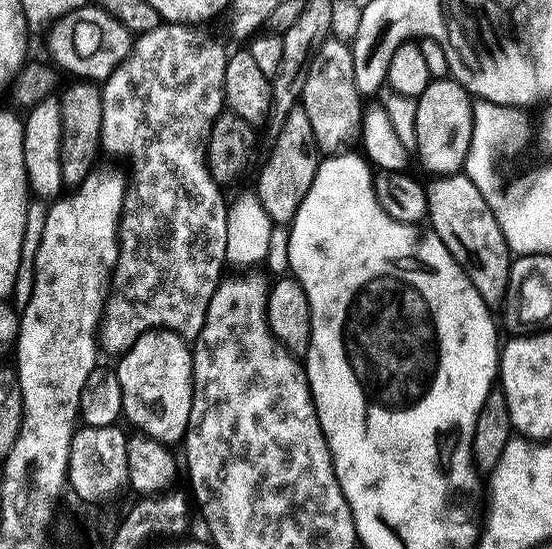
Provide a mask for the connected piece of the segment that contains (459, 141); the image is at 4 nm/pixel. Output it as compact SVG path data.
M450 77L446 79L432 79L431 83L415 100L417 105L417 145L415 151L419 155L419 163L430 174L435 177L454 175L463 171L463 163L467 160L469 145L471 144L471 134L475 128L476 112L471 111L472 96L467 94L467 90L461 84Z

